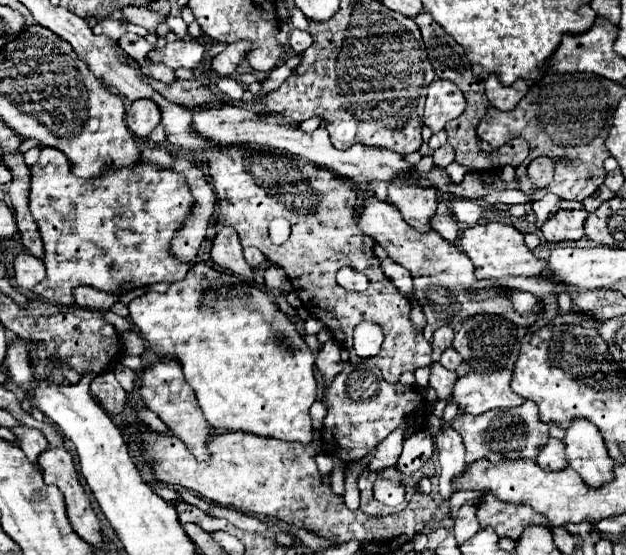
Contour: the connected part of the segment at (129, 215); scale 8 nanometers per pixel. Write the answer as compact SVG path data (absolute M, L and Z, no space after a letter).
M43 147L37 163L31 165L29 201L31 215L35 217L43 237L43 263L47 267L45 279L35 289L31 289L35 297L53 301L57 305L74 305L73 287L87 285L111 295L123 295L125 291L151 283L177 283L189 271L189 265L179 263L169 255L171 237L183 225L193 205L185 177L173 169L137 163L131 169L109 169L97 179L79 179L71 173L71 165L61 151Z

